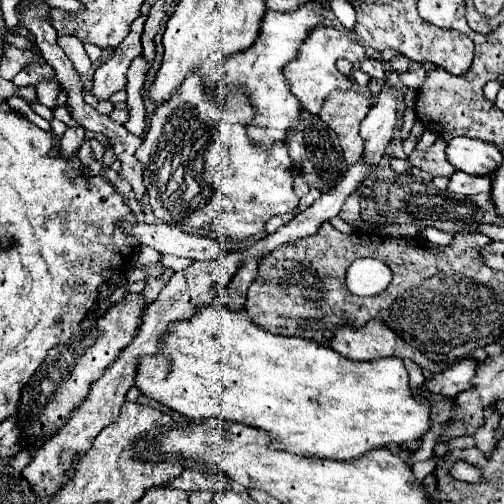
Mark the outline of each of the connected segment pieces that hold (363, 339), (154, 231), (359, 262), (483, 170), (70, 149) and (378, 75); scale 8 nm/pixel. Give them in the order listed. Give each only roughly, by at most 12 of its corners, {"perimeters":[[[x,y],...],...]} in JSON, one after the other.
{"perimeters":[[[384,321],[342,325],[330,347],[356,361],[408,357],[436,369],[404,345]],[[136,223],[130,233],[162,255],[214,261],[218,239],[174,225]],[[354,261],[346,285],[356,295],[378,295],[392,281],[388,266]],[[472,139],[448,141],[446,159],[470,175],[490,175],[500,147]],[[68,127],[60,153],[74,157],[86,129]],[[380,57],[364,59],[360,69],[372,79],[384,79],[386,67]]]}

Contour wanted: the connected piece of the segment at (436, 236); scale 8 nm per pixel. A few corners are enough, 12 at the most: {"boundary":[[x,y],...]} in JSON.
{"boundary":[[426,227],[422,237],[430,243],[448,245],[452,233]]}

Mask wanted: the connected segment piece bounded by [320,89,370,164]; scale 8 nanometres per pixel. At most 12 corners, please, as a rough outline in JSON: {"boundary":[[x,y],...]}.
{"boundary":[[335,90],[320,119],[340,139],[343,157],[356,163],[364,151],[360,121],[368,99]]}

